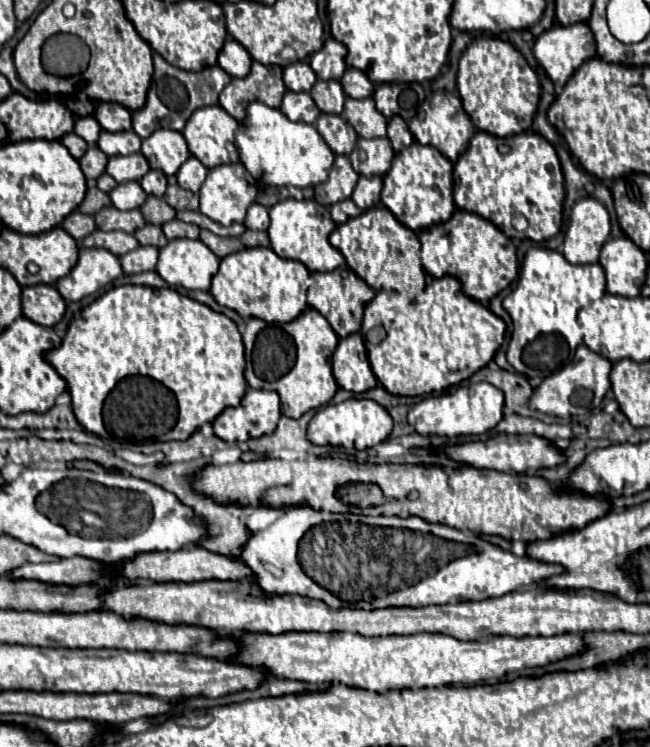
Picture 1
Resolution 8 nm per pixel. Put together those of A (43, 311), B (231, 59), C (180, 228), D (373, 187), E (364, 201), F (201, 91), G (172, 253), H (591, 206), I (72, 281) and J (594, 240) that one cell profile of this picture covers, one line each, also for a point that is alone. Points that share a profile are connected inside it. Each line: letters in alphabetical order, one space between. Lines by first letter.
A
B
C
D E
F
G
H J
I

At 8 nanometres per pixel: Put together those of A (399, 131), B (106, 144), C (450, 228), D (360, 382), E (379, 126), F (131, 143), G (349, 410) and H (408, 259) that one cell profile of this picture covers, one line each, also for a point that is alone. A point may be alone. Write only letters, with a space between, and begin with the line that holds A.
A
B F
C
D
E
G
H

